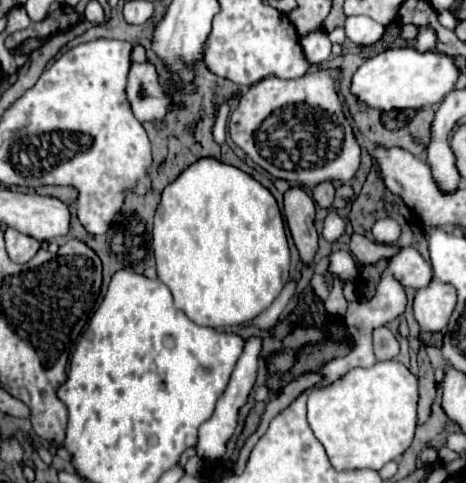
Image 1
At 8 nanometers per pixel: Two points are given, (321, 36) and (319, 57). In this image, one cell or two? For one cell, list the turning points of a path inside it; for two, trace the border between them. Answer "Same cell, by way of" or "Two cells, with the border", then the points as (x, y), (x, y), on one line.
Same cell, by way of (323, 47)

